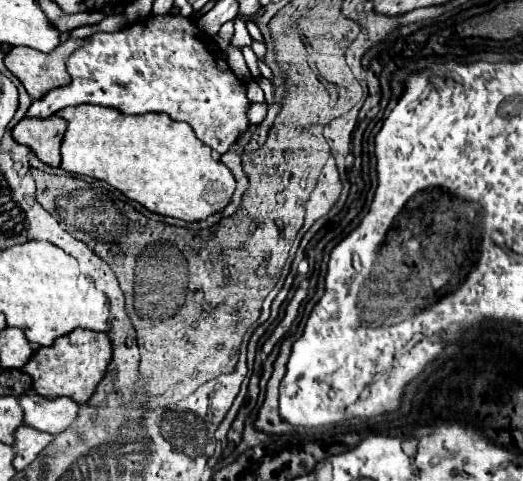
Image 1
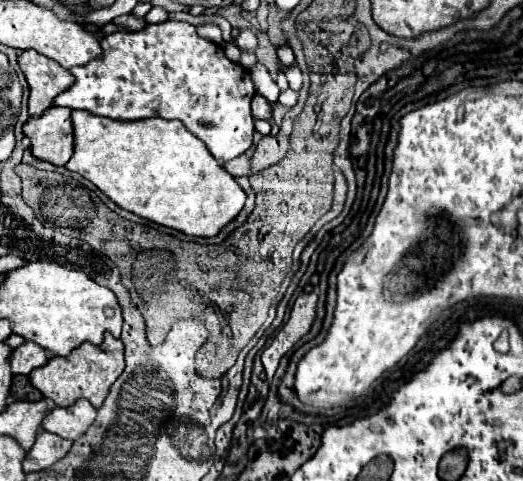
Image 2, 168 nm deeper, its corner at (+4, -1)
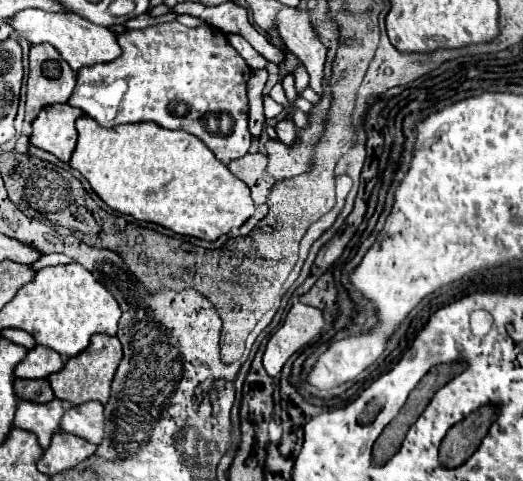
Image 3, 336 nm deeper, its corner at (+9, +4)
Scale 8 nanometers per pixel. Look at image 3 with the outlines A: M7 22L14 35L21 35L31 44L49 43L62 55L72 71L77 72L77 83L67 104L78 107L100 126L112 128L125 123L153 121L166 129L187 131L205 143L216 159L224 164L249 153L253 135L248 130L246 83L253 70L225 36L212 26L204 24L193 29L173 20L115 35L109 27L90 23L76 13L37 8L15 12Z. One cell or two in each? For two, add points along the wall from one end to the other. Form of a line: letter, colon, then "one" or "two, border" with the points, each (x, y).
A: two, border (117, 35), (116, 41), (120, 49), (117, 56), (109, 61), (85, 65), (77, 72)

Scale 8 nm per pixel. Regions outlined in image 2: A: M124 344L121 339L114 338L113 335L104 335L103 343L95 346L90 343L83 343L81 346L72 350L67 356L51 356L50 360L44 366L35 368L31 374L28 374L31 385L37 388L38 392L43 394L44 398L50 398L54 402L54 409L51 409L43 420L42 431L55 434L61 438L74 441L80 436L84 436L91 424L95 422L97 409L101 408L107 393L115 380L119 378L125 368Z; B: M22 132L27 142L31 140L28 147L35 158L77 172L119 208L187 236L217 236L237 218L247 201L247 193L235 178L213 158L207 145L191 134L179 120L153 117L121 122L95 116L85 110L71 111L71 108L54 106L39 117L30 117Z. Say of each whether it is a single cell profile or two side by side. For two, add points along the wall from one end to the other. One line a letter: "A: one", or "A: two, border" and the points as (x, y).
A: two, border (55, 406), (67, 406), (77, 399), (85, 398), (96, 409)
B: two, border (72, 111), (70, 116), (73, 129), (73, 150), (65, 166)

